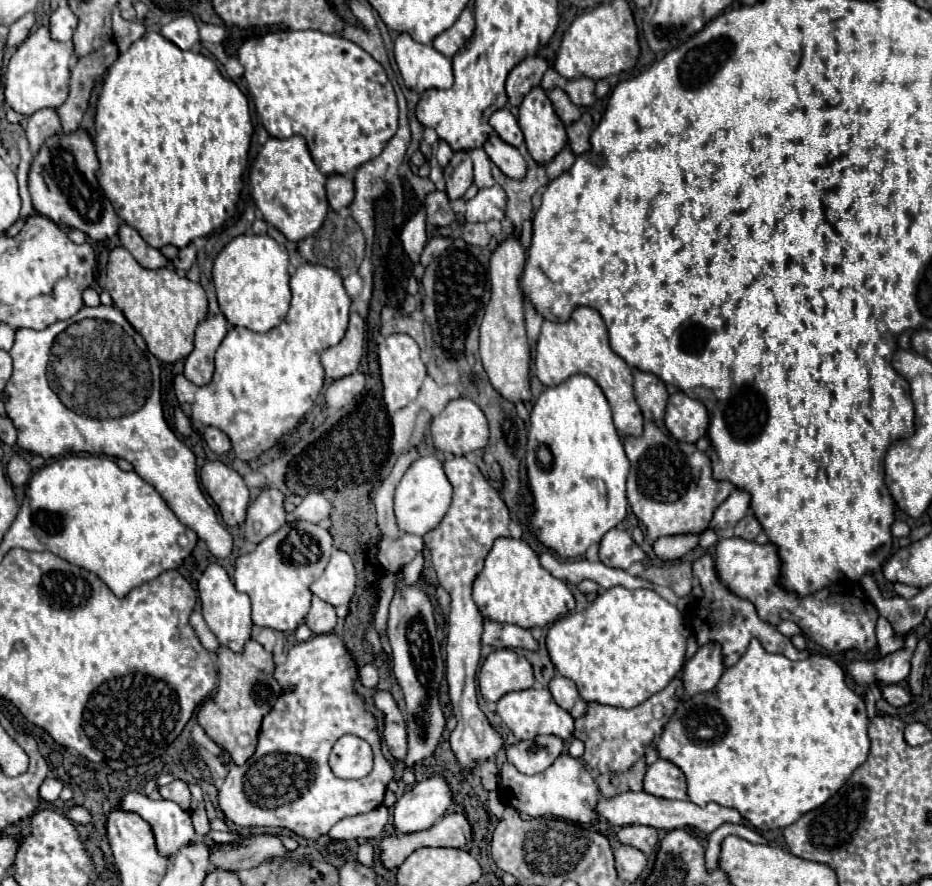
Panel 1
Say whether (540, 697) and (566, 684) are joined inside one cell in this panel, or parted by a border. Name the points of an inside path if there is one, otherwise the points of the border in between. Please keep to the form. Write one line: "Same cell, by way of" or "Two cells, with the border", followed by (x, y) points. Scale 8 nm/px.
Two cells, with the border (546, 687), (551, 692), (553, 699), (561, 707), (563, 707), (563, 709), (570, 711)

